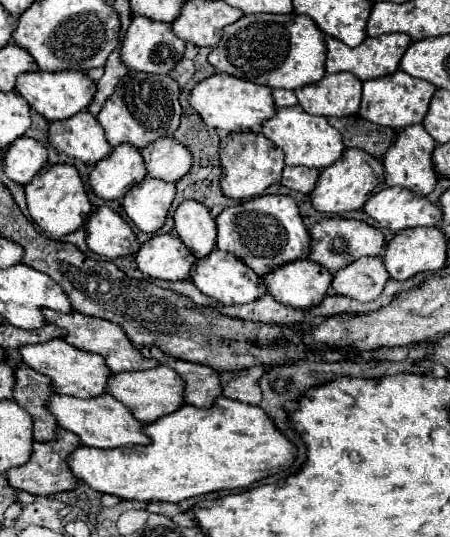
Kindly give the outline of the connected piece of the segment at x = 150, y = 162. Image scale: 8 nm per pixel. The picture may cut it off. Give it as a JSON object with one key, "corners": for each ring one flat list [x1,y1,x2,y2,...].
{"corners":[[171,137,153,141,141,151,141,155,145,159,149,177,157,177,157,179,171,181,171,183,187,175,191,169,191,161,193,161,191,151]]}

